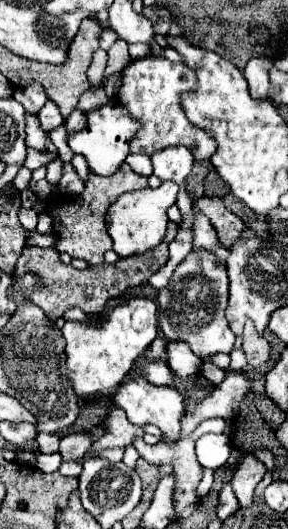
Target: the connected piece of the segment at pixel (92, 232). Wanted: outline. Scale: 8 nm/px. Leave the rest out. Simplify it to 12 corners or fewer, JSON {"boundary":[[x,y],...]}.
{"boundary":[[123,164],[89,174],[79,196],[49,208],[55,248],[103,264],[113,242],[105,212],[147,178]]}

